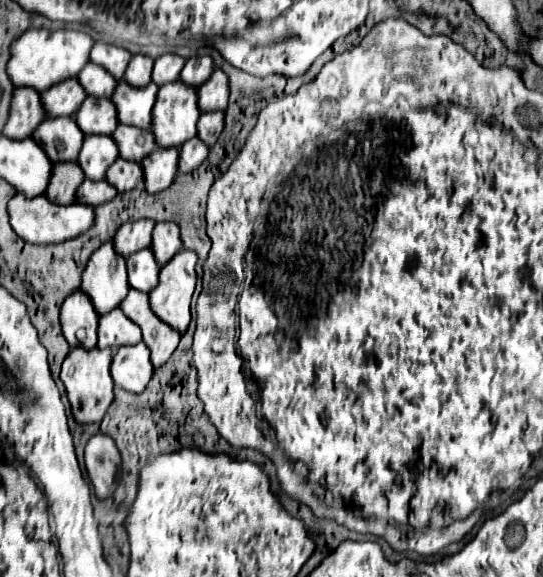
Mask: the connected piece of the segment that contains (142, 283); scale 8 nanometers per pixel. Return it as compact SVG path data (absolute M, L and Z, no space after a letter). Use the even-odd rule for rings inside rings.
M141 249L127 257L127 277L129 285L141 293L149 293L157 287L159 265L149 249Z

